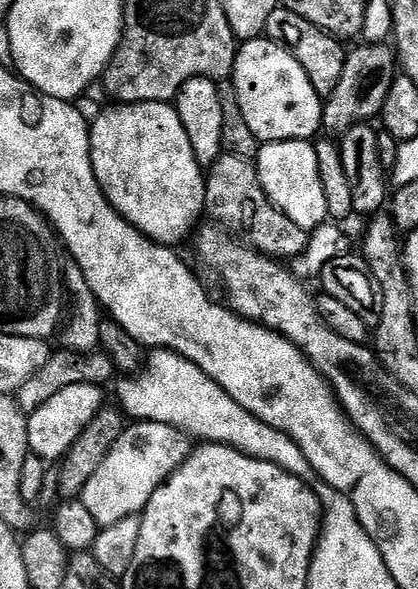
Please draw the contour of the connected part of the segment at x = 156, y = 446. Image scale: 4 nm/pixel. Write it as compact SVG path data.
M135 422L127 426L80 494L84 509L92 515L98 527L109 528L130 516L137 516L152 493L156 493L156 489L188 458L186 443L186 435L166 424Z

